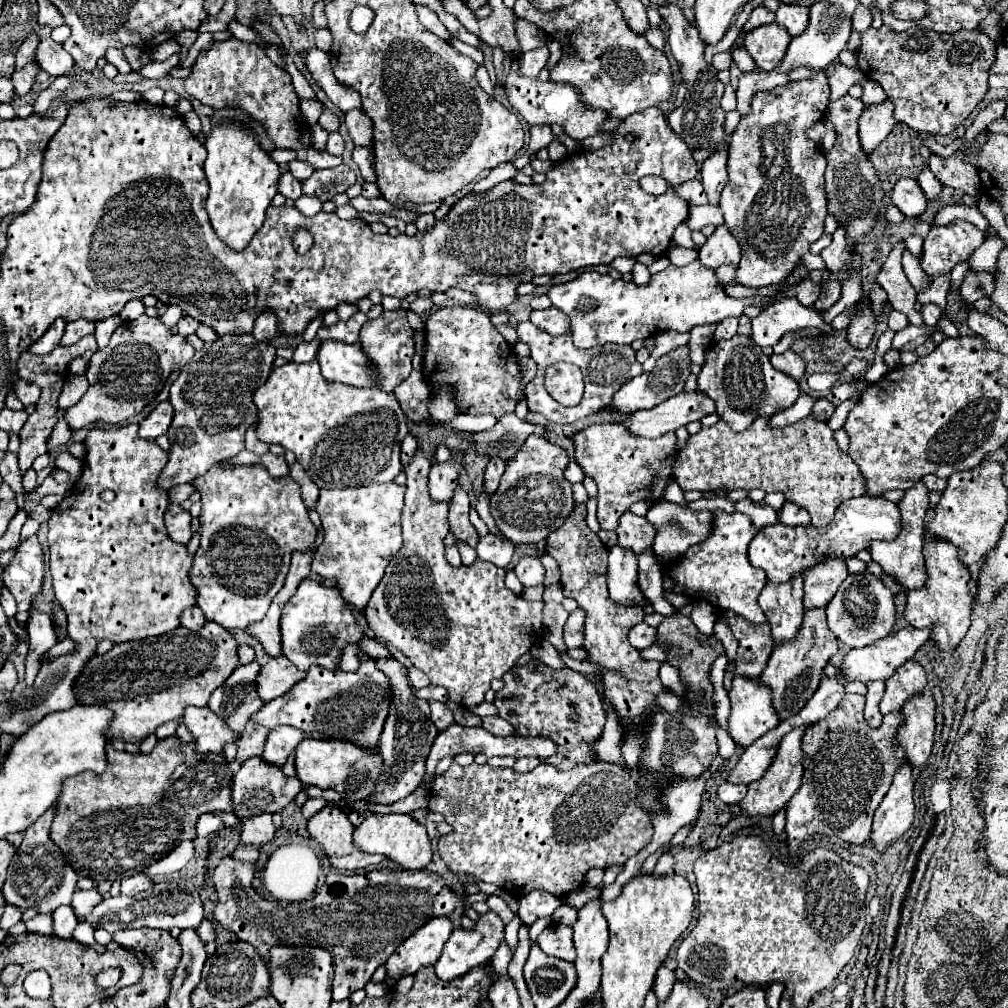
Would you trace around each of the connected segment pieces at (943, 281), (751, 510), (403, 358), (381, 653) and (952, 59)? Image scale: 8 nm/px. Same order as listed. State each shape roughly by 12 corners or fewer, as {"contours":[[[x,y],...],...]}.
{"contours":[[[950,273],[936,276],[917,295],[921,304],[935,303],[945,313]],[[750,499],[734,503],[748,515],[756,529],[778,523],[776,511]],[[384,311],[360,331],[376,387],[392,393],[412,371],[406,311]],[[364,637],[358,645],[372,659],[388,659],[390,651]],[[886,25],[858,69],[894,117],[948,135],[984,99],[996,43],[982,31]]]}

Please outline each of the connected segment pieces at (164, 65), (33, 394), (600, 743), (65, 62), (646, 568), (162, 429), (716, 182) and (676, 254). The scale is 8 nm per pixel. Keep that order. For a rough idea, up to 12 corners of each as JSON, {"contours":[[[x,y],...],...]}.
{"contours":[[[175,53],[161,63],[153,61],[138,73],[145,79],[164,77],[178,66],[180,53]],[[24,379],[14,385],[16,397],[24,407],[40,397],[38,385]],[[606,705],[604,733],[592,745],[596,759],[626,767],[620,741],[624,725]],[[36,25],[36,63],[52,77],[68,75],[74,61],[50,37]],[[652,551],[638,555],[640,589],[656,613],[678,609],[664,597],[662,571]],[[160,403],[142,423],[138,435],[156,439],[166,435],[174,409]],[[726,151],[710,155],[700,169],[710,205],[718,207],[728,175]],[[670,247],[666,257],[684,267],[698,259],[696,249]]]}

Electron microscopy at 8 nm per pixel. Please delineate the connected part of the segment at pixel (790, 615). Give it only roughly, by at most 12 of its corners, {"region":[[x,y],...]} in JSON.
{"region":[[802,577],[768,583],[760,607],[774,645],[802,625]]}

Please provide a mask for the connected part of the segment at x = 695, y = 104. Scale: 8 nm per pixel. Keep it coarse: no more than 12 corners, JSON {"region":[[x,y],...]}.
{"region":[[660,7],[686,97],[668,123],[690,149],[724,139],[724,85],[698,31]]}

